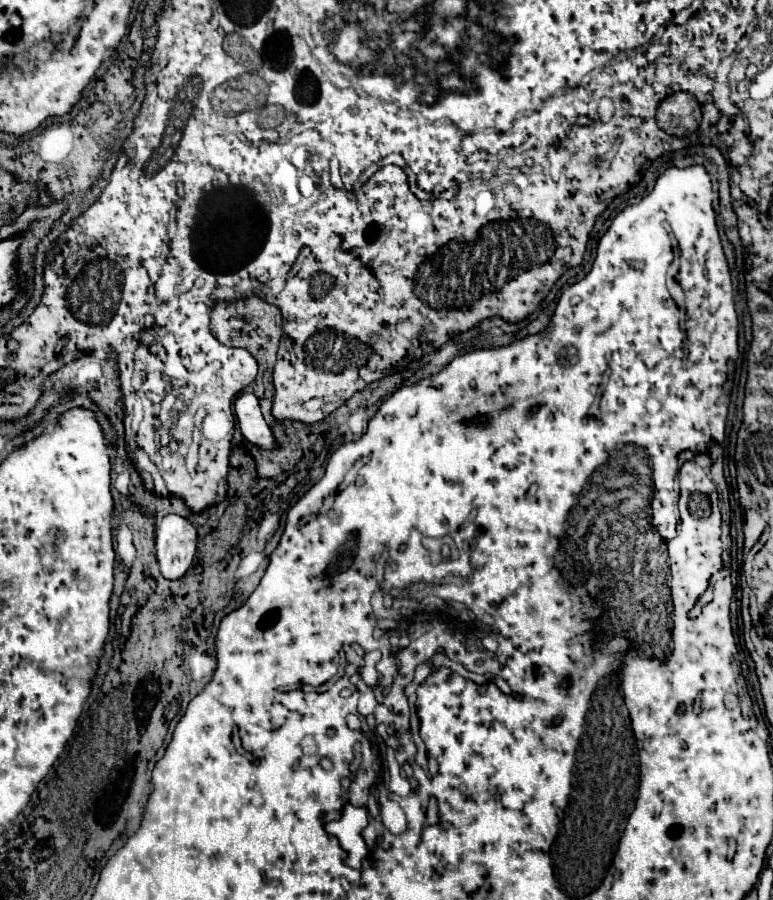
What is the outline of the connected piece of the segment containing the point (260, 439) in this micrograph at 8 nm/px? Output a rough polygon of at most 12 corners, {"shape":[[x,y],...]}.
{"shape":[[244,392],[234,400],[238,426],[248,442],[278,448],[260,412],[258,398]]}

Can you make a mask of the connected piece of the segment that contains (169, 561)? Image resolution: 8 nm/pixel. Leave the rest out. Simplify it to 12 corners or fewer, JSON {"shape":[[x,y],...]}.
{"shape":[[176,514],[156,524],[156,556],[168,580],[186,576],[194,526]]}

